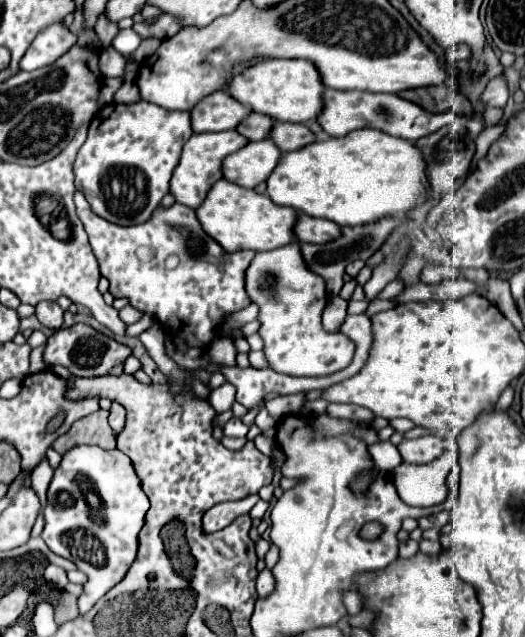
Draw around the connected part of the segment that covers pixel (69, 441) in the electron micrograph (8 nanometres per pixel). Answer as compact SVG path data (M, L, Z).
M99 409L93 415L77 419L77 423L55 441L55 451L63 455L77 445L97 445L103 449L115 447L115 435L107 423L107 411Z

